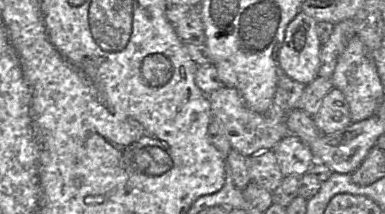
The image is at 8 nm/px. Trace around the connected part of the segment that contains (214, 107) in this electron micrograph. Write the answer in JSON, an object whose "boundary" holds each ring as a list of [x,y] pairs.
{"boundary":[[[279,86],[273,104],[264,113],[249,109],[241,94],[233,87],[222,87],[209,94],[208,98],[211,105],[212,120],[216,120],[222,126],[232,149],[245,157],[251,157],[262,151],[275,150],[279,142],[289,134],[287,128],[289,109],[286,105],[286,93]]]}

